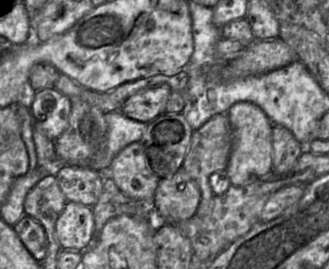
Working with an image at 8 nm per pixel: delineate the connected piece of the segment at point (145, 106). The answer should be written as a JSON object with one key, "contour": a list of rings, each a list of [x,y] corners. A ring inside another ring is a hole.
{"contour":[[[167,85],[143,90],[129,97],[120,112],[130,119],[148,124],[164,114],[171,92]]]}

